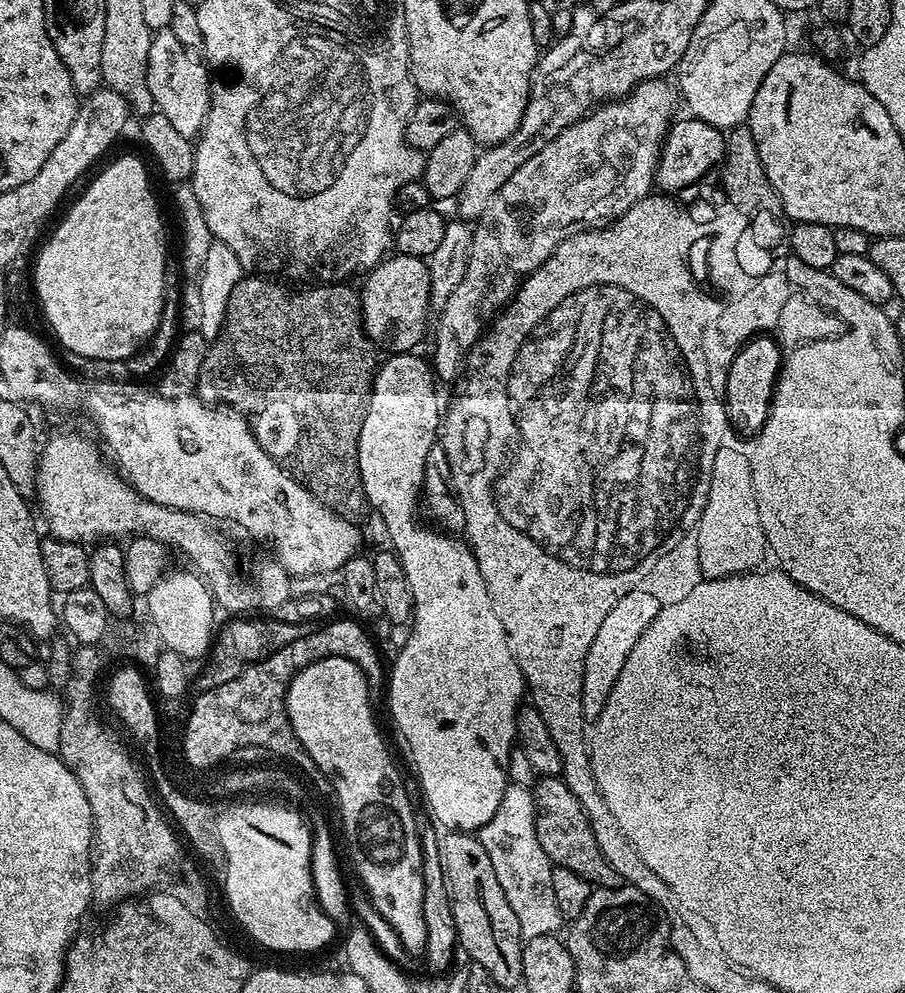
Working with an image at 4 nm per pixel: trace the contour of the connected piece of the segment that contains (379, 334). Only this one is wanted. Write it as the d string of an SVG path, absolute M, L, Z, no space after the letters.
M392 254L380 261L371 272L367 273L364 288L360 293L360 316L364 320L364 332L372 339L372 343L380 346L383 340L388 340L388 352L399 354L412 352L420 344L424 336L424 327L428 324L428 299L430 298L430 274L428 265L423 259L401 254Z

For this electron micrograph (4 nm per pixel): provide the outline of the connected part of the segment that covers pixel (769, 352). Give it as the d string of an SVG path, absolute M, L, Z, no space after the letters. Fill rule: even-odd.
M769 335L751 337L743 344L731 362L725 388L726 409L731 428L740 436L755 436L769 414L769 406L774 394L774 386L783 363L783 351Z

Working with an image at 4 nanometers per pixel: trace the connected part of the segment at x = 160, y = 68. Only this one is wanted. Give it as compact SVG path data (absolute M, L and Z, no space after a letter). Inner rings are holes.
M160 30L153 35L148 59L148 85L155 111L165 115L179 134L191 141L195 141L203 130L208 104L212 100L209 69L198 61L169 30Z

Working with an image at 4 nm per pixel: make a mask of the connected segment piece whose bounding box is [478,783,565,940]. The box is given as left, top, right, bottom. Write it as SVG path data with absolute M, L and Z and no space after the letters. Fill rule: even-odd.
M509 783L502 794L502 802L498 802L498 810L494 810L494 818L479 828L478 835L486 855L490 857L490 866L494 866L498 886L502 886L502 894L506 894L506 902L510 902L510 910L514 910L518 917L521 937L529 940L559 933L565 919L558 910L558 898L554 898L554 865L538 842L532 788Z

